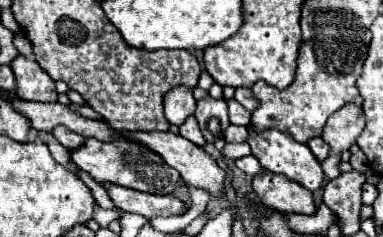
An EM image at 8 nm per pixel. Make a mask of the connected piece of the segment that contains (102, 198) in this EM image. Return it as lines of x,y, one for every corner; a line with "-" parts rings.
78,168
78,176
89,187
96,202
102,208
104,208
104,209
116,208
114,203
109,198
105,188
102,187
100,184
96,183
96,181
94,181
94,179
92,179
92,177
88,173
86,173
85,171
82,171
82,169

